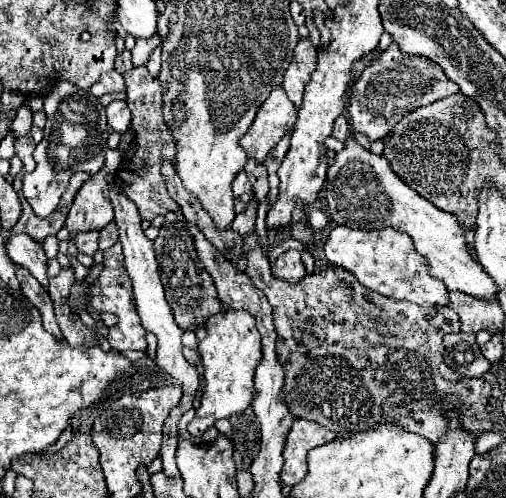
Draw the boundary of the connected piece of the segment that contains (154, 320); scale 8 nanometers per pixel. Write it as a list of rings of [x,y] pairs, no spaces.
[[[113,176],[109,178],[109,196],[111,202],[115,206],[115,224],[119,228],[119,240],[123,244],[123,256],[125,256],[125,268],[127,274],[133,282],[133,296],[135,296],[135,306],[137,306],[137,314],[141,318],[141,326],[149,332],[153,332],[157,336],[157,364],[171,374],[173,378],[177,378],[183,386],[183,398],[179,402],[179,406],[175,406],[175,410],[171,410],[171,414],[167,416],[167,422],[163,426],[163,444],[161,444],[161,458],[163,458],[163,472],[167,476],[175,476],[179,474],[177,464],[175,464],[175,450],[177,450],[177,422],[179,418],[193,408],[193,400],[195,400],[195,392],[199,386],[199,374],[197,370],[183,358],[181,354],[181,334],[183,330],[177,326],[173,312],[165,300],[165,292],[163,292],[163,284],[159,280],[159,272],[157,272],[157,260],[155,260],[155,250],[153,250],[153,240],[149,240],[141,228],[141,216],[137,212],[137,206],[121,194],[119,184],[113,184]]]

